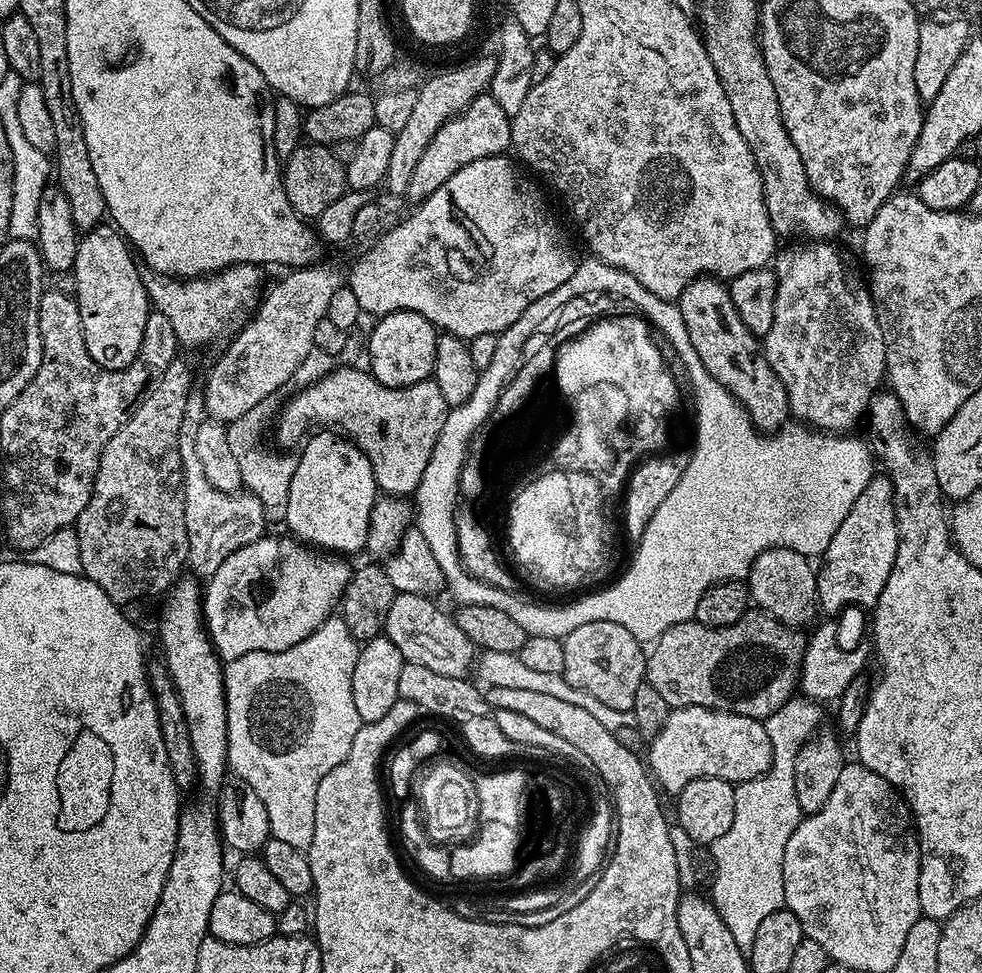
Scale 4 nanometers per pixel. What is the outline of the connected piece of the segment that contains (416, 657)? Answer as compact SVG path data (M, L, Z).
M397 592L384 619L383 635L398 646L407 663L426 666L434 674L446 674L446 678L463 680L473 671L478 649L470 637L462 634L455 619L435 603L435 599L427 596Z

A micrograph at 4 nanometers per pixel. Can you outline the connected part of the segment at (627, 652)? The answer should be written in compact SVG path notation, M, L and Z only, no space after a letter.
M586 622L586 626L578 626L578 630L570 630L568 636L563 637L564 653L566 654L566 666L562 673L564 681L574 690L582 690L590 698L598 698L610 706L610 710L622 710L631 712L634 706L634 694L646 682L646 652L641 641L626 630L626 626L618 626L618 622Z

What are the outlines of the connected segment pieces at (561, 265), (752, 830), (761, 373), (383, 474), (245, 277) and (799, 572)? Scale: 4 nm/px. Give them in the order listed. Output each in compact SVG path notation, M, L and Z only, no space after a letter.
M507 155L491 156L490 158L478 158L478 162L470 162L470 166L462 166L462 170L458 170L458 174L454 174L454 178L442 182L442 186L438 186L438 190L434 190L434 194L430 194L430 198L419 201L413 207L416 209L401 224L390 229L377 244L370 245L368 252L362 253L353 262L352 269L346 272L346 287L354 292L354 298L358 298L361 313L368 315L369 312L372 318L388 316L391 312L422 314L422 318L426 318L441 333L449 332L469 341L478 334L504 332L511 324L518 322L522 310L526 310L526 306L530 302L538 302L538 298L546 298L546 294L550 294L550 290L562 286L562 282L566 282L570 278L570 274L574 274L578 256L575 256L560 241L560 228L556 225L556 220L552 217L552 212L548 209L543 194L534 185L528 184L527 178L520 176L519 170L508 159Z
M796 696L764 721L772 747L770 766L758 778L736 785L734 826L710 846L713 868L710 899L726 926L730 926L734 942L745 950L754 946L754 934L758 934L762 918L785 907L782 854L790 834L794 834L802 819L798 798L794 798L794 762L798 750L802 750L821 727L820 719L824 714L820 708L817 701Z
M719 278L690 282L679 298L679 305L690 340L698 350L698 358L702 358L702 366L706 366L706 370L710 370L710 374L734 394L737 402L748 411L755 428L765 434L783 428L790 416L786 386L782 386L778 374L774 374L770 362L764 357L761 341L744 325L742 318L738 318L728 284Z
M338 366L329 376L301 387L300 393L290 397L275 417L276 440L280 444L299 445L309 431L308 424L335 430L357 444L362 454L370 458L376 487L381 493L411 497L418 482L422 482L426 462L430 462L430 454L448 417L448 403L431 378L414 382L414 386L387 388L374 379L371 371L361 368Z
M232 264L220 272L191 278L169 278L148 270L143 273L144 289L148 291L151 307L155 311L166 314L166 318L170 318L170 326L174 326L177 345L184 347L185 344L188 348L204 348L215 340L222 339L223 341L237 327L236 319L243 312L251 313L257 307L262 296L260 272L261 269L254 264Z
M772 548L769 552L758 554L748 572L746 583L751 603L775 616L787 628L803 629L803 624L811 625L818 615L816 576L817 569L809 557L789 548Z

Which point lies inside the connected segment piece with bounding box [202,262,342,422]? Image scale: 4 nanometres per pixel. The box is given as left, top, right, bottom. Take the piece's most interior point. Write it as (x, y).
(266, 354)

